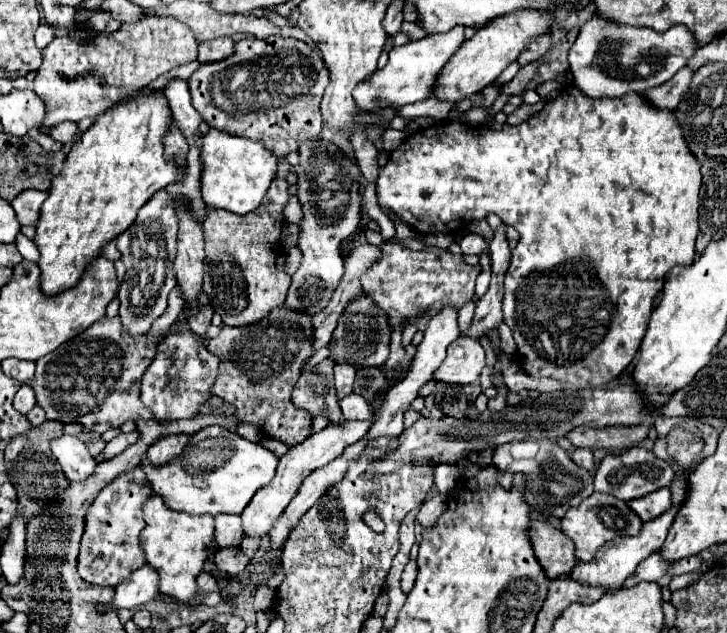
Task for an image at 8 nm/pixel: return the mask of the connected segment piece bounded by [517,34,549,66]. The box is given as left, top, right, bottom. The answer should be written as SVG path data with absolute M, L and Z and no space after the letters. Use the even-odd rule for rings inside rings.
M543 34L543 36L539 36L539 38L535 38L535 40L529 42L529 46L519 54L517 62L519 62L519 66L531 64L531 62L539 60L547 50L549 50L549 36Z

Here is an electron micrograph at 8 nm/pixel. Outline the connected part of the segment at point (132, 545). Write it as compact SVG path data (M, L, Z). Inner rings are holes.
M139 466L129 474L121 474L121 478L115 478L99 492L95 502L89 506L89 514L85 518L85 534L77 558L77 572L87 584L117 586L117 582L123 582L133 570L145 564L145 556L141 554L139 546L139 534L141 528L145 528L141 506L149 498L149 490L141 486Z

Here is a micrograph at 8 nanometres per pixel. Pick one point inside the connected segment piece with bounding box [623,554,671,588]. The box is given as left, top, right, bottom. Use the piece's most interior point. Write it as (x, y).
(651, 569)

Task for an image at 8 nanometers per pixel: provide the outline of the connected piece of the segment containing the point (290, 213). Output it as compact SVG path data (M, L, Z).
M291 194L291 198L285 204L285 220L289 224L299 224L301 218L303 218L303 212L301 212L301 206L297 204L297 196Z

